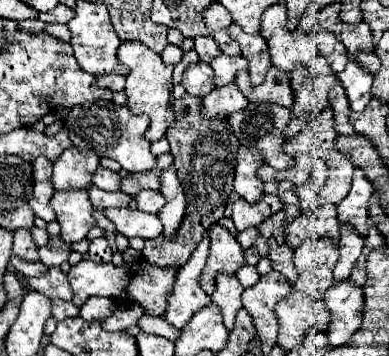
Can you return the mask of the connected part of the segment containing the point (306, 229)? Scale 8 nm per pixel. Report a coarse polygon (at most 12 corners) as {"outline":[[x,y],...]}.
{"outline":[[326,205],[286,223],[284,241],[304,239],[338,241],[336,207]]}

